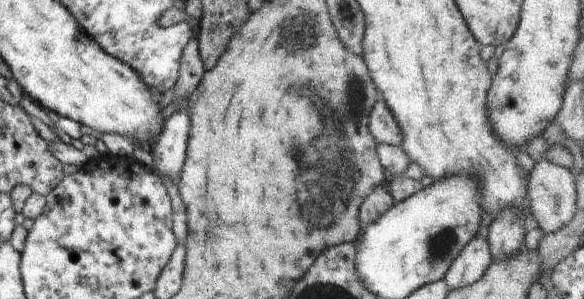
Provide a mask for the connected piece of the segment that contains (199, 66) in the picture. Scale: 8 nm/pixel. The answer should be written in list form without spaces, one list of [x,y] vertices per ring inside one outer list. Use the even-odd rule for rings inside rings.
[[[191,38],[189,44],[184,48],[180,60],[179,78],[174,99],[184,96],[184,94],[189,94],[190,96],[198,87],[205,71],[199,54],[197,40]]]

